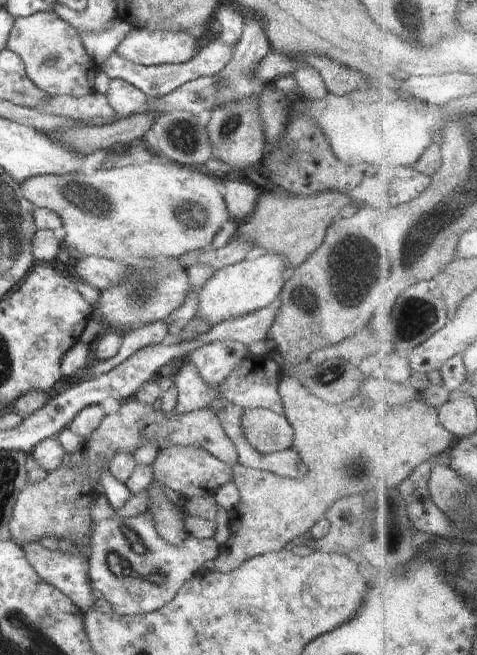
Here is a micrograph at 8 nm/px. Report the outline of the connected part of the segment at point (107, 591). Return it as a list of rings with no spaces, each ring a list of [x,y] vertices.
[[[148,512],[130,518],[104,518],[91,526],[91,553],[89,562],[89,579],[93,588],[100,590],[102,596],[110,603],[113,612],[122,616],[143,615],[160,610],[172,600],[180,587],[192,575],[204,571],[206,561],[214,561],[218,556],[220,544],[214,538],[197,539],[191,534],[180,546],[168,545],[156,532],[153,518]]]

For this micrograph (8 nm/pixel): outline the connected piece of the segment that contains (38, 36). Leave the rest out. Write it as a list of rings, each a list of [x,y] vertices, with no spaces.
[[[54,11],[37,12],[26,18],[16,17],[7,48],[22,59],[26,74],[33,84],[50,97],[66,95],[80,98],[94,92],[99,65],[86,52],[77,30]]]

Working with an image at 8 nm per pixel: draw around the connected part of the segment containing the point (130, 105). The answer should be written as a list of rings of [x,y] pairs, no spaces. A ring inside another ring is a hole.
[[[111,79],[107,97],[110,106],[119,115],[132,115],[142,110],[150,97],[126,81]]]

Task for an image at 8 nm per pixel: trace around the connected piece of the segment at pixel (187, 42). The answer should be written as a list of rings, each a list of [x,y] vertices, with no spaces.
[[[133,28],[114,51],[147,67],[173,65],[192,60],[202,43],[191,34]]]

